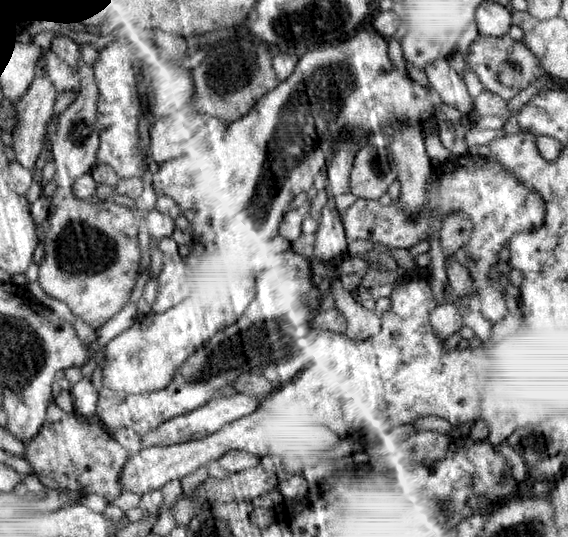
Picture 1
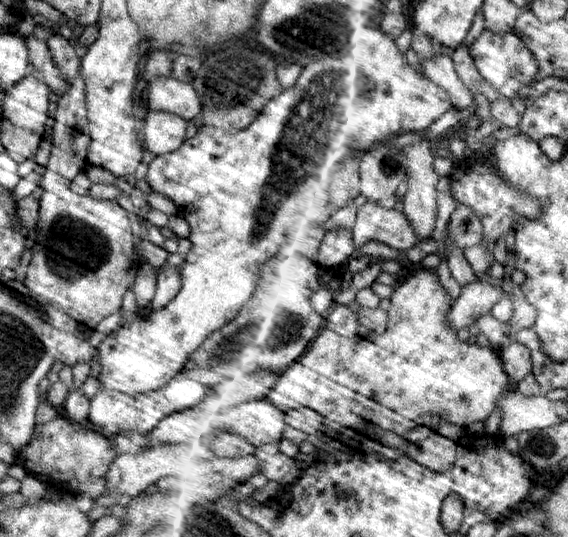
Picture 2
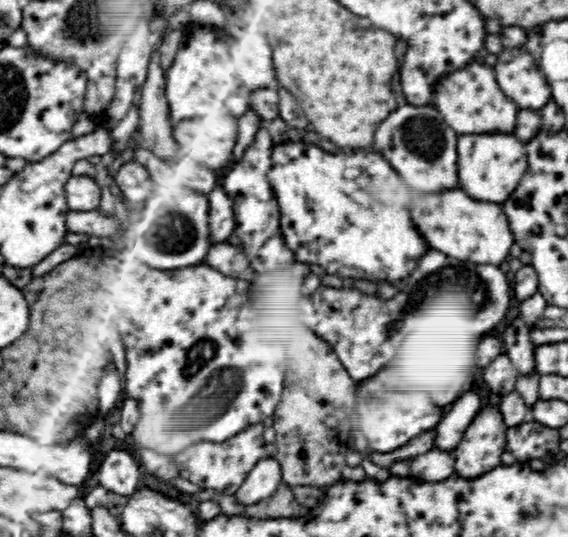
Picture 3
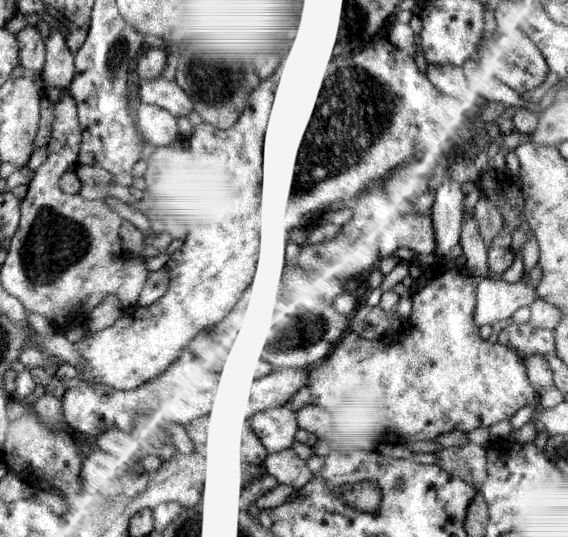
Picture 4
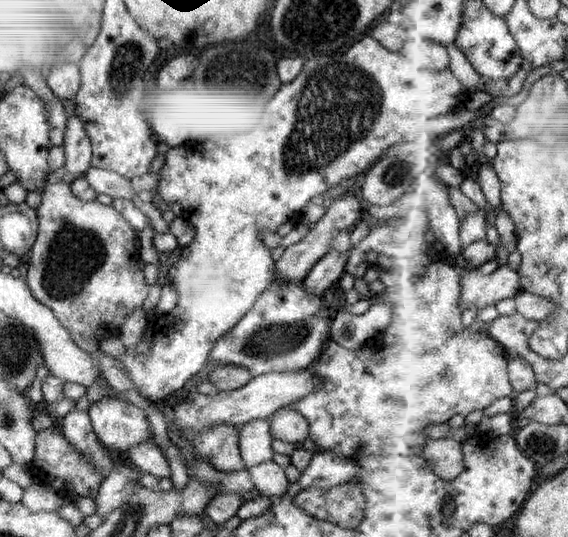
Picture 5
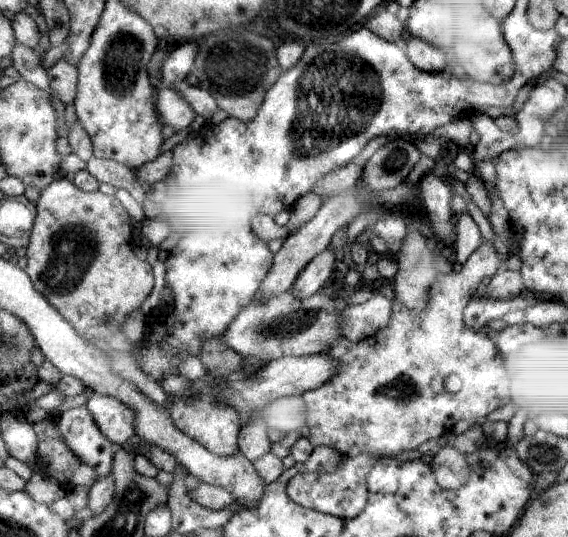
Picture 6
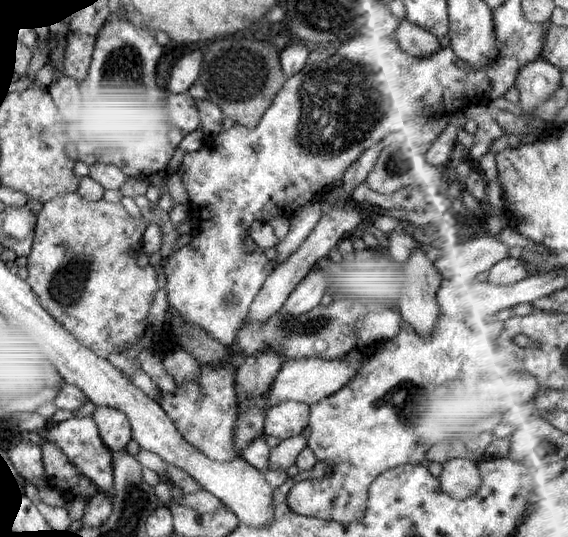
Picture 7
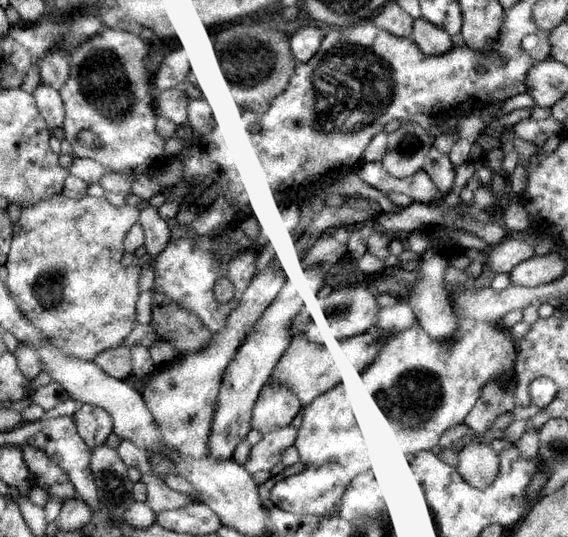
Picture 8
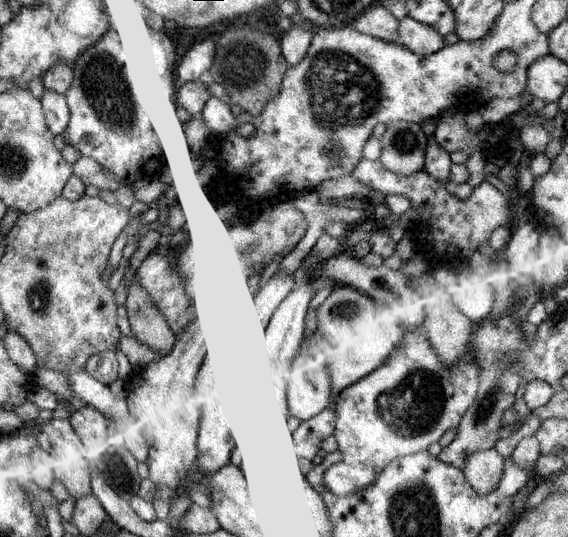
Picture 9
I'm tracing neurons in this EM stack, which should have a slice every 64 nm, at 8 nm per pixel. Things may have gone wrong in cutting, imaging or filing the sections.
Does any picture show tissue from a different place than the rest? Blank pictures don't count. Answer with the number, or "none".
3

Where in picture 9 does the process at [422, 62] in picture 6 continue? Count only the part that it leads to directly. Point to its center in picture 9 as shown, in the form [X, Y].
[426, 41]

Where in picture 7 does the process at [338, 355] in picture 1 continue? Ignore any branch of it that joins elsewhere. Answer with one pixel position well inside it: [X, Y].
[411, 394]

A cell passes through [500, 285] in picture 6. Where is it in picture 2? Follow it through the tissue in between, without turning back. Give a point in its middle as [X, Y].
[477, 301]

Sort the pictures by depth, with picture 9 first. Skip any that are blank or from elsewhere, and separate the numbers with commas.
9, 8, 7, 6, 5, 4, 2, 1

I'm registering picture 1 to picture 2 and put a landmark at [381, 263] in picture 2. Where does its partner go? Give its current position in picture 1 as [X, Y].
[374, 260]

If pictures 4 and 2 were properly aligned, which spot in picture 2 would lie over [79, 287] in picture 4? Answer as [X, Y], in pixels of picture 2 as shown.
[102, 292]

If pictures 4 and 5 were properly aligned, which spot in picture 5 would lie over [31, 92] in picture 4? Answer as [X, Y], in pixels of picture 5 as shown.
[38, 97]

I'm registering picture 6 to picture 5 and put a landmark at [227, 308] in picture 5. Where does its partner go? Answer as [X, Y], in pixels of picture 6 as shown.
[227, 299]

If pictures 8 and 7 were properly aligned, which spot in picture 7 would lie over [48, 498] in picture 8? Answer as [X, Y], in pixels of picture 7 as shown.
[67, 500]

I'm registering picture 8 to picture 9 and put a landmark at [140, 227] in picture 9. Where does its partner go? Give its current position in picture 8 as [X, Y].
[151, 224]

